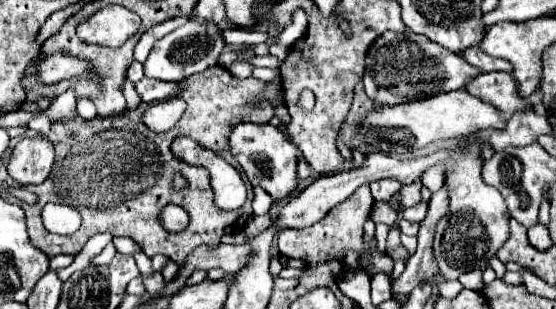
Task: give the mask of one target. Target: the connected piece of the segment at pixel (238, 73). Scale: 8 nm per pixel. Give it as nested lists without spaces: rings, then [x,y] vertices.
[[[236,61],[232,67],[230,67],[230,73],[234,75],[234,77],[238,77],[238,79],[246,79],[246,77],[250,77],[252,75],[252,65],[248,65],[246,61]]]

